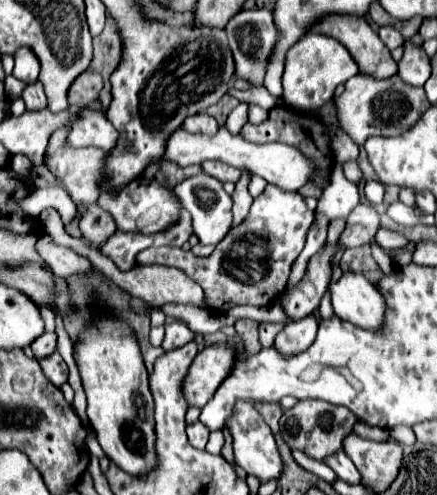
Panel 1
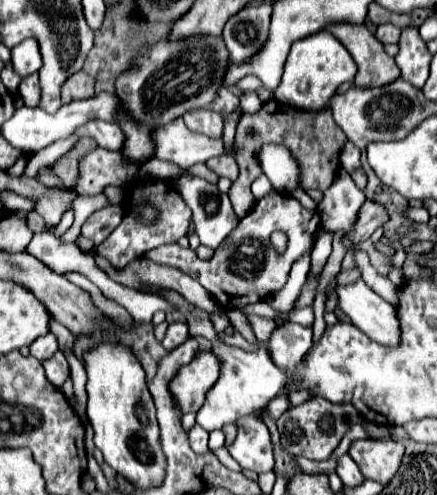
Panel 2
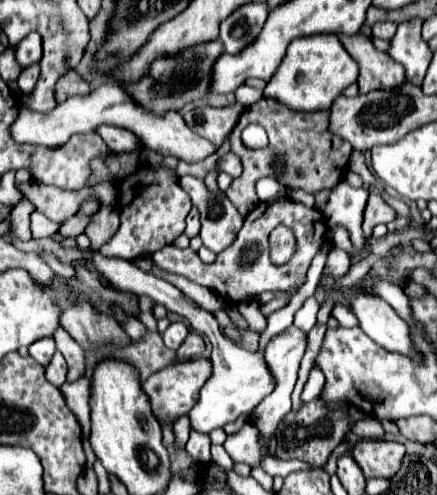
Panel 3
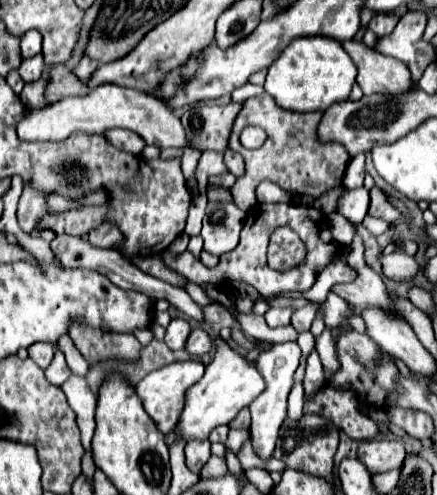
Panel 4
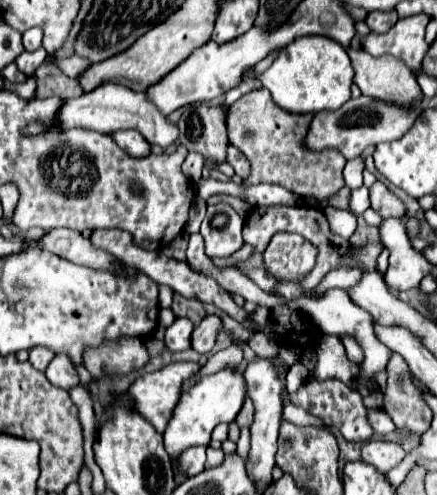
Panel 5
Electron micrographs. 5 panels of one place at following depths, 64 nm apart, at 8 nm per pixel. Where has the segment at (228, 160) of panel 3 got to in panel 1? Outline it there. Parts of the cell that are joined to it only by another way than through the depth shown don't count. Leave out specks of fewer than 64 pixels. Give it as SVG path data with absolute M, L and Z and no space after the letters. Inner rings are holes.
M208 160L202 164L202 170L222 182L238 182L240 180L240 170L232 168L224 162L216 162L216 160Z

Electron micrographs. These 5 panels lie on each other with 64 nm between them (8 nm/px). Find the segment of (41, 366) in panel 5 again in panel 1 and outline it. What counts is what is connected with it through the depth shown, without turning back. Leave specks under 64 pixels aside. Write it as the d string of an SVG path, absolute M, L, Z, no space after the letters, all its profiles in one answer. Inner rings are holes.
M44 332L30 346L32 346L32 352L34 352L34 356L38 360L46 358L46 356L50 356L56 350L56 334L54 332Z

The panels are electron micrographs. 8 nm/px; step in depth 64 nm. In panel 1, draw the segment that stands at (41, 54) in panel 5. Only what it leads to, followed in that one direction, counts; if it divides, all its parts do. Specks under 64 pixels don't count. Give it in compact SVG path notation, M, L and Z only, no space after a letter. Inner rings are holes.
M34 82L34 84L28 84L24 94L22 94L24 102L26 102L26 108L32 110L32 112L38 112L38 110L46 110L46 96L44 96L44 88L40 82Z

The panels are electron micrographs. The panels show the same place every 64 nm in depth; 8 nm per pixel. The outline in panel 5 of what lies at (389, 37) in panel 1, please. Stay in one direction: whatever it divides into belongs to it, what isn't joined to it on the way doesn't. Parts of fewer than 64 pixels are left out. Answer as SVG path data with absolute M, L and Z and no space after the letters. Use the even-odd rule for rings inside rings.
M376 10L376 12L370 12L368 18L366 18L366 24L370 26L370 30L378 32L378 34L388 32L396 22L398 22L396 10L392 10L392 12L380 12L380 10Z

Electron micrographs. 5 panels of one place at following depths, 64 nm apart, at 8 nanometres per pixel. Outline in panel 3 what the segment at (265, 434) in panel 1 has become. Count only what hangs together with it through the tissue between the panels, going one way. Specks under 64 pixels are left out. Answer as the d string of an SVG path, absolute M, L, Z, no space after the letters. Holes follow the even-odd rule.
M250 420L242 426L238 434L228 436L228 440L224 442L224 448L234 462L248 464L250 468L258 468L262 458L268 454L266 446L260 448L260 432Z

